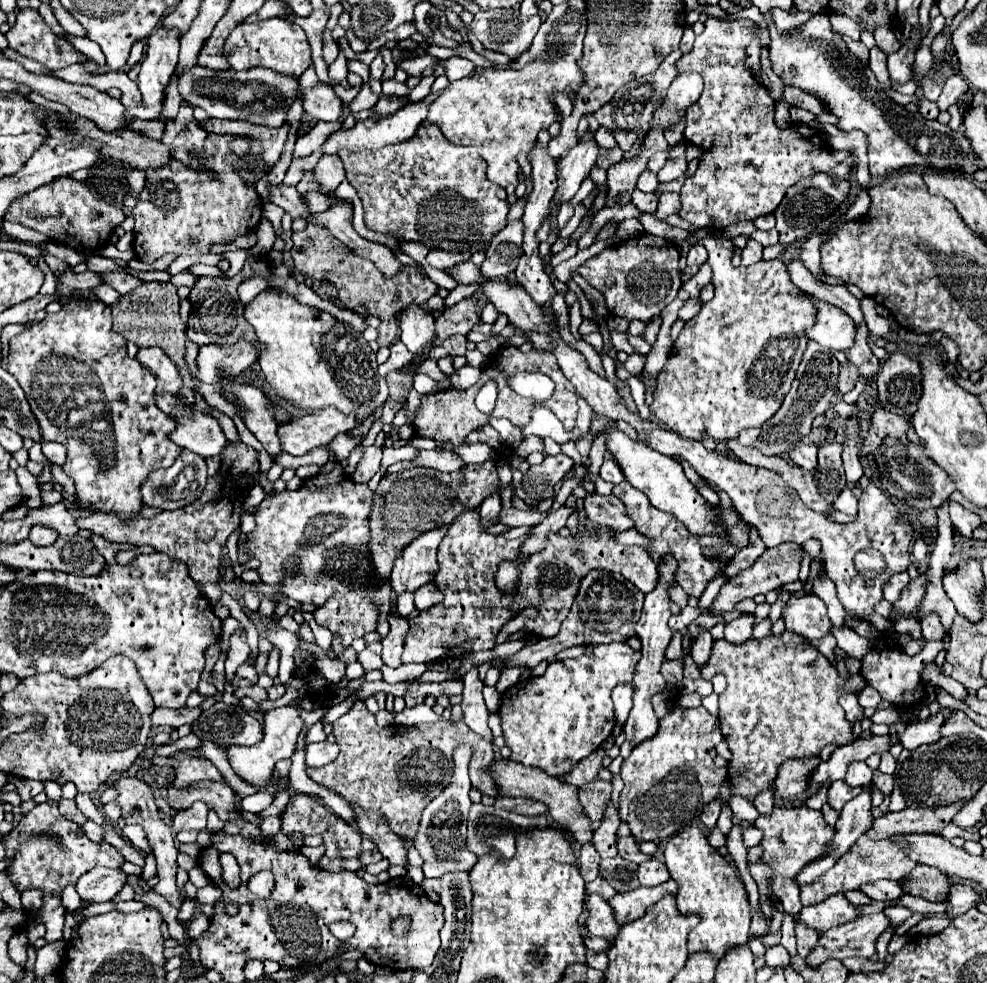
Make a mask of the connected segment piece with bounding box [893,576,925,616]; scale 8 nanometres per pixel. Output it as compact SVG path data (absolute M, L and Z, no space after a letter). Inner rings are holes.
M919 576L917 580L911 580L907 590L901 594L901 600L893 604L893 610L895 612L905 612L909 616L915 616L915 608L919 606L923 594L925 594L925 578Z

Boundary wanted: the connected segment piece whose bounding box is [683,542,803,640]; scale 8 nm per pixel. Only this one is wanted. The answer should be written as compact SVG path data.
M783 542L783 544L775 546L775 548L767 548L767 550L763 552L763 556L759 556L759 560L757 560L751 568L739 572L739 576L733 576L733 578L721 588L719 596L717 596L715 602L713 602L713 612L699 616L693 624L689 624L689 626L685 628L683 634L691 634L691 638L695 640L699 628L705 628L705 630L707 630L707 628L715 626L717 622L723 622L723 618L719 618L719 612L733 610L733 606L735 606L737 602L741 602L743 598L753 598L753 596L757 596L757 594L767 594L767 592L773 590L773 588L781 588L781 586L785 586L785 584L789 584L789 582L797 582L797 580L799 580L799 562L801 562L801 556L803 556L801 546L795 544L795 542Z

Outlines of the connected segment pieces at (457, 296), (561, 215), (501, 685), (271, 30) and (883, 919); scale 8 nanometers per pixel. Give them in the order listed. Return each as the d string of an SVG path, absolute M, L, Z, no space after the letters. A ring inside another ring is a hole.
M458 284L457 287L450 291L448 296L444 299L445 307L453 306L457 302L460 302L463 298L469 297L478 289L478 285L462 285Z
M565 202L565 204L563 204L560 207L558 214L557 214L557 224L558 224L557 232L556 232L557 239L559 239L560 229L565 227L565 225L571 219L573 214L574 214L574 207L570 204L570 202Z
M519 666L504 670L501 673L500 679L495 685L496 690L500 694L504 694L509 688L513 687L518 682L518 676L526 669L526 667Z
M269 18L263 22L238 24L230 32L229 38L225 42L225 56L233 70L265 66L265 68L279 70L283 74L301 76L311 62L311 46L307 42L303 28L299 28L297 24L291 24L283 18ZM231 52L235 52L235 54L231 56Z
M885 912L861 916L843 926L835 926L821 934L819 944L809 956L809 966L819 966L829 958L845 960L851 956L871 958L875 954L877 938L891 928L891 920Z

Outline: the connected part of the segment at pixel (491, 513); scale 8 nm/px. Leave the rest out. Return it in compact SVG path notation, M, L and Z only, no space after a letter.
M493 494L493 496L485 498L483 504L481 504L481 508L479 508L479 512L481 512L481 518L497 522L499 512L501 512L501 498L499 498L499 494Z

